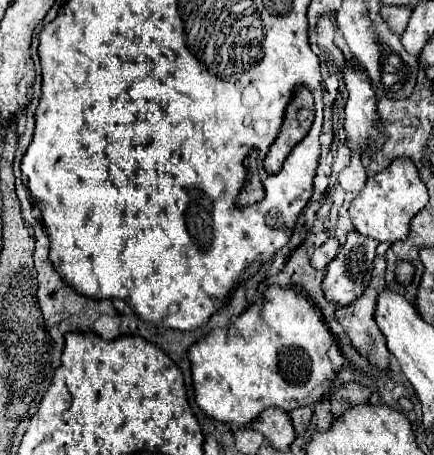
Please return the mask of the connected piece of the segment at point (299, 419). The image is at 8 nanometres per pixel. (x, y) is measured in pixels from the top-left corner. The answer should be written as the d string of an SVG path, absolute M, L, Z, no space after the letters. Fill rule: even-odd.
M312 408L292 410L290 416L292 416L292 422L294 422L296 434L304 434L308 430L308 426L310 426L310 420L312 420Z

